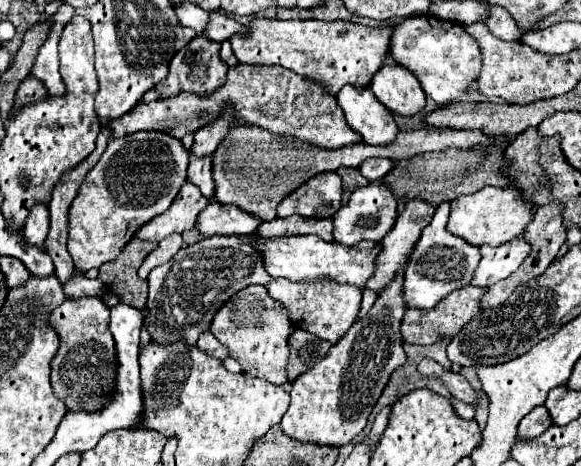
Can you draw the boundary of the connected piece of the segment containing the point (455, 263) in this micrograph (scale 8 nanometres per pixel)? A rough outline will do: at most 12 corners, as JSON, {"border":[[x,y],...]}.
{"border":[[437,206],[407,260],[403,302],[429,310],[467,286],[479,248]]}

